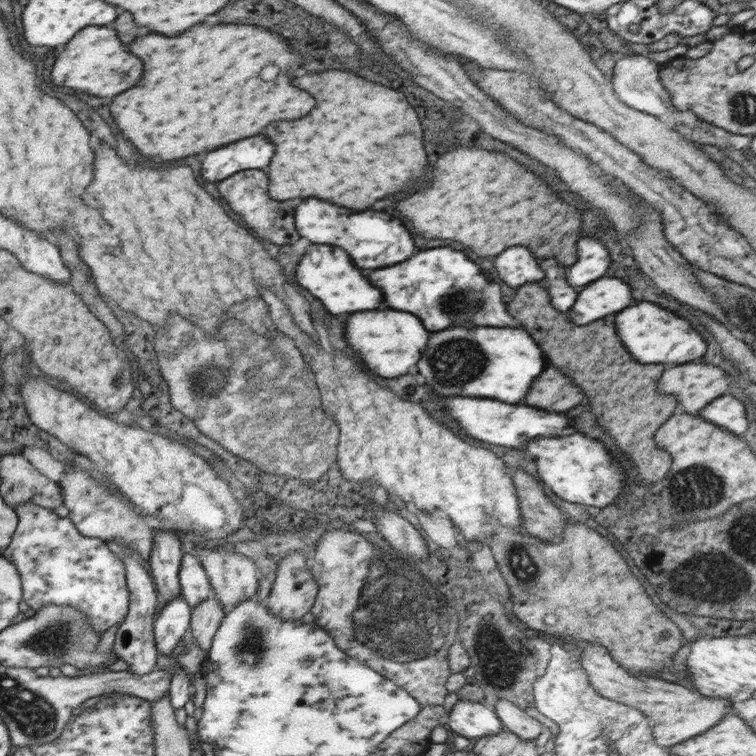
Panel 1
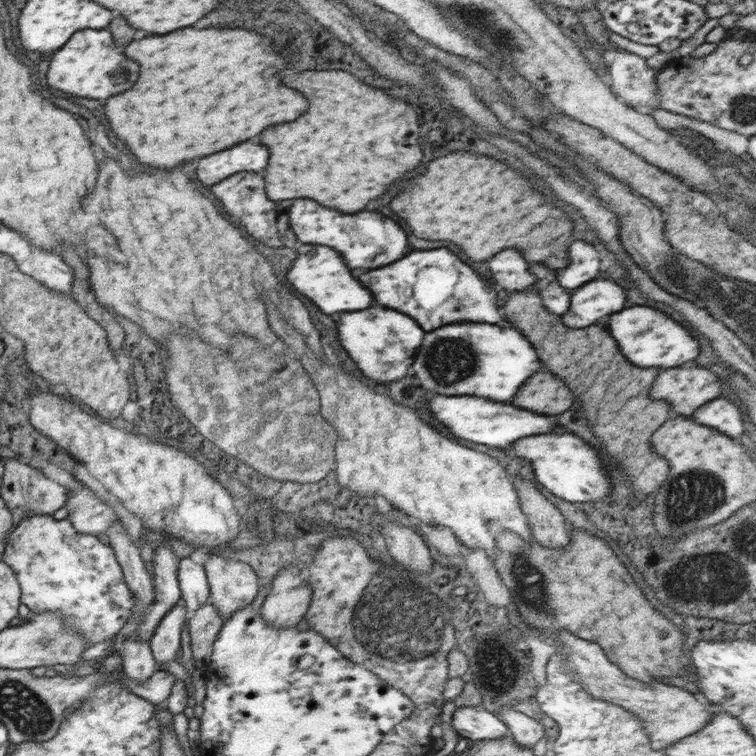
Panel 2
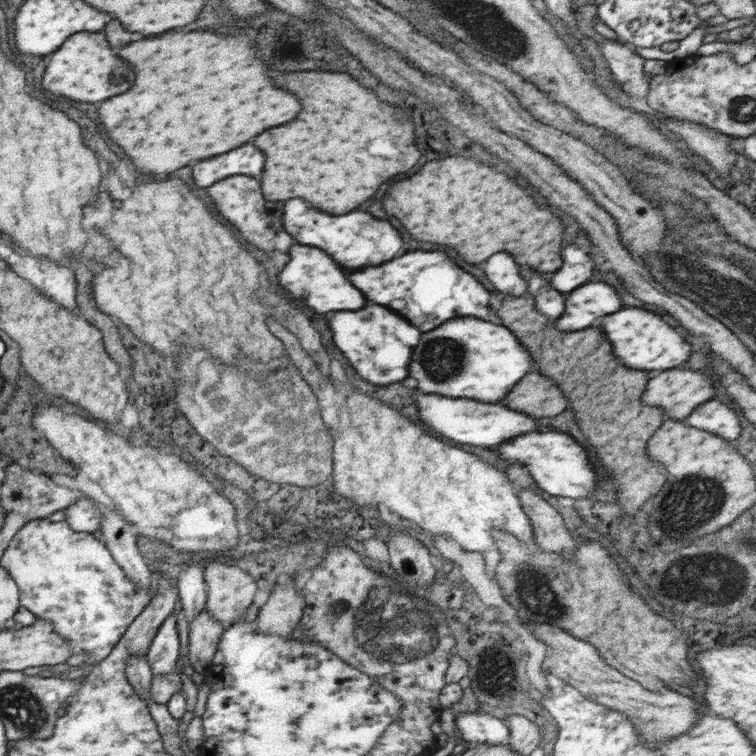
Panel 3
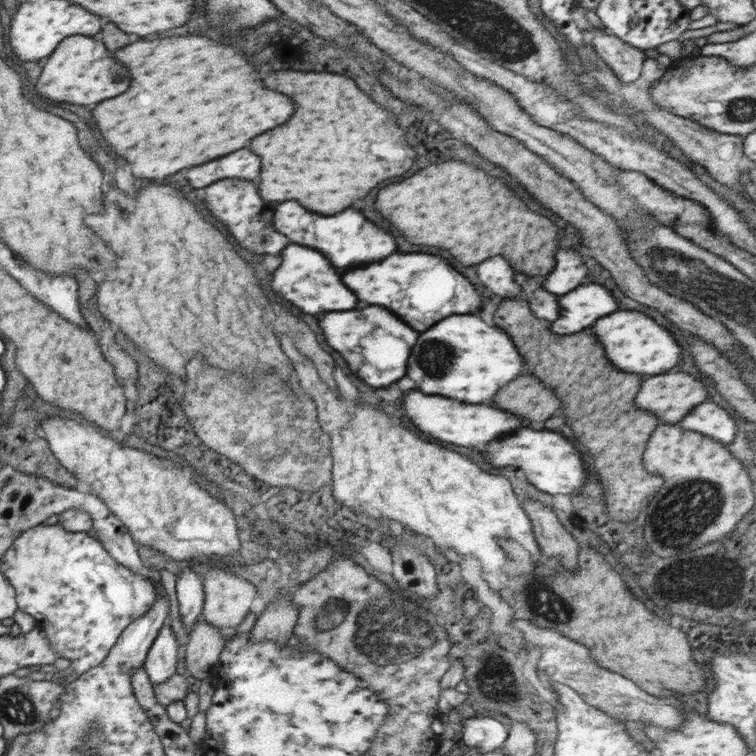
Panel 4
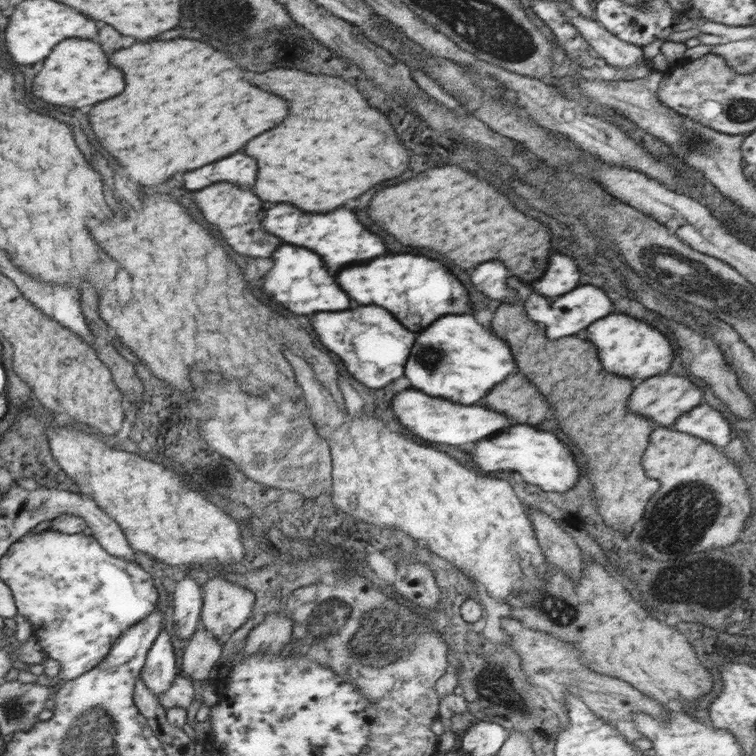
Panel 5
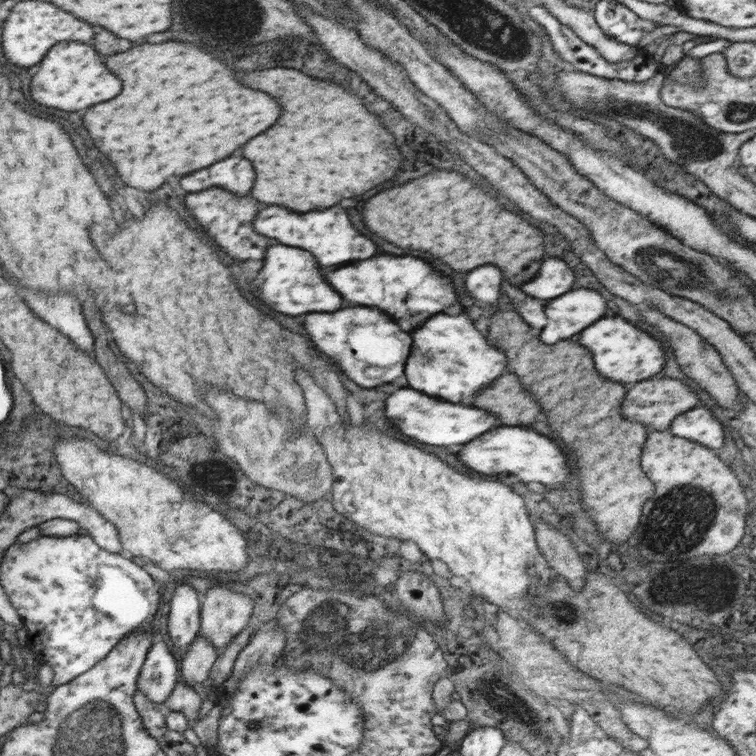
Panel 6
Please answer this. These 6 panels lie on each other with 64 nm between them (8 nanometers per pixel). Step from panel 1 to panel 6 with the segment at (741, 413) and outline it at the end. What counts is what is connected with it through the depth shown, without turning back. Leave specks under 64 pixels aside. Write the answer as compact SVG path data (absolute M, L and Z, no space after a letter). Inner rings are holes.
M705 403L678 415L668 431L675 436L692 440L701 446L718 450L724 446L726 429Z

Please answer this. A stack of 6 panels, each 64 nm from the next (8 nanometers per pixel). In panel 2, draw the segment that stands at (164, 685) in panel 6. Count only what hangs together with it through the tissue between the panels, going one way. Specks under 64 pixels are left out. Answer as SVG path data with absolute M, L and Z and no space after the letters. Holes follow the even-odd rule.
M184 603L180 606L176 604L175 608L160 621L159 628L156 628L155 634L149 640L157 667L172 660L180 650L180 634L184 624L186 624Z

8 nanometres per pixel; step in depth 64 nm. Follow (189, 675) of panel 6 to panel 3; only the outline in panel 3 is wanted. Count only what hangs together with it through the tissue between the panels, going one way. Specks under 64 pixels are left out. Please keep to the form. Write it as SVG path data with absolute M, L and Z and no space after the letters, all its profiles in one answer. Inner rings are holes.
M206 608L189 622L189 661L195 672L207 675L224 629Z

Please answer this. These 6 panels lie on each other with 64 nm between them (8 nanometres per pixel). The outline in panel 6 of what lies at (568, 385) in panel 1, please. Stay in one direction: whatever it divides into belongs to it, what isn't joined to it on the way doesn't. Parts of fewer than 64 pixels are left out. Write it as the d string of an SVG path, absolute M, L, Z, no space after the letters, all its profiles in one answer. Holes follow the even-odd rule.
M507 373L492 382L490 390L484 388L474 400L474 406L484 408L492 414L498 414L502 424L508 426L520 426L520 424L532 424L542 418L543 410L540 410L533 396L519 381L516 374Z

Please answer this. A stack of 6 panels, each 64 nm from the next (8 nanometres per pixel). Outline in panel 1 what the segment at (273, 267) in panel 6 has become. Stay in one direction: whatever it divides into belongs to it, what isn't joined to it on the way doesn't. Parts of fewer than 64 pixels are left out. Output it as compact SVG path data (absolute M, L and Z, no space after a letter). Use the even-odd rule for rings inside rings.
M312 246L304 258L298 262L295 276L298 284L302 284L316 298L322 300L326 310L332 314L352 314L352 312L364 312L364 310L376 310L382 306L382 290L372 286L370 280L360 274L360 268L356 268L350 260L350 256L336 248L336 246Z

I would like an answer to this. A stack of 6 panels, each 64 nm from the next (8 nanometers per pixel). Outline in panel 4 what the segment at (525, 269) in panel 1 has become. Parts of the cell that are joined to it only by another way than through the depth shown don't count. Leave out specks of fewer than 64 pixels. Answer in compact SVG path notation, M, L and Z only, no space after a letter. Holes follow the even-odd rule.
M492 256L478 266L478 280L502 298L517 298L522 293L522 285L514 281L515 276L510 262L504 256Z

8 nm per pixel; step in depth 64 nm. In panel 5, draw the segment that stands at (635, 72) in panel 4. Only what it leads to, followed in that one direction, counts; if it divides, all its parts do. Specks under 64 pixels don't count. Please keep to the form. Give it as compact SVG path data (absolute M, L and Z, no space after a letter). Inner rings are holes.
M565 8L562 10L564 19L577 28L577 32L598 53L598 56L614 68L630 68L640 58L644 58L642 48L632 43L626 43L614 37L597 21L579 14L578 17L566 16Z

